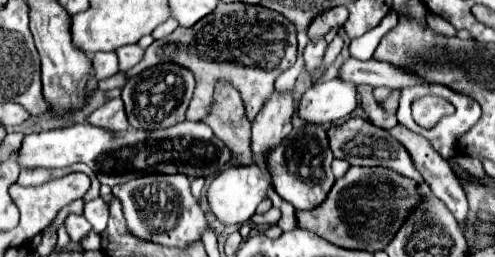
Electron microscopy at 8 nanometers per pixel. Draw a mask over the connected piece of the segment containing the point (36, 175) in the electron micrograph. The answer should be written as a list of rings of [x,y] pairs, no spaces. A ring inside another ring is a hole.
[[[34,168],[34,170],[22,170],[18,176],[18,182],[22,186],[36,186],[40,182],[44,182],[44,170],[42,168]]]

